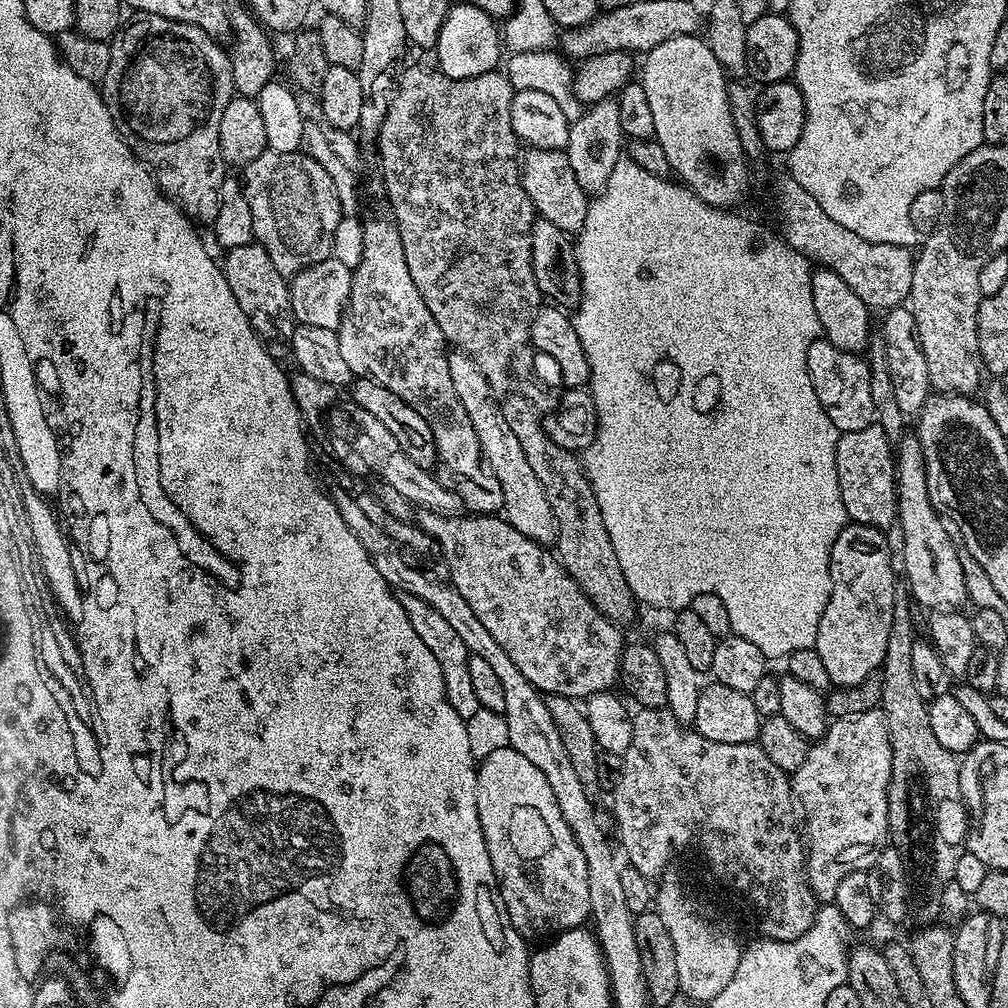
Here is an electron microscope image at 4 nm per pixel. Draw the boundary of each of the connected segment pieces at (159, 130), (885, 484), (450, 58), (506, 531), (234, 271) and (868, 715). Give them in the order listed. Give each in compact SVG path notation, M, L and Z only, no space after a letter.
M142 12L133 15L133 20L123 25L110 44L110 70L106 70L106 78L102 85L104 105L110 110L110 118L114 118L114 126L120 131L120 136L130 146L130 150L144 164L147 164L156 183L160 185L165 196L175 200L176 204L184 211L189 220L200 226L210 226L214 218L218 218L218 202L220 201L220 187L226 175L226 165L220 147L218 146L218 126L222 122L222 110L234 95L232 87L232 61L229 53L219 48L217 41L201 30L198 26L187 24L184 21L174 21L170 18L160 17L158 13Z
M873 422L866 430L841 432L836 443L836 469L838 470L838 490L842 490L842 506L853 524L865 524L871 528L888 530L897 523L896 518L896 462L894 444L882 430L882 426Z
M470 2L453 3L448 16L442 22L442 30L436 39L434 55L435 67L443 76L458 78L474 78L478 74L497 71L502 53L502 36L498 31L497 21L486 10L478 10Z
M417 511L415 523L426 534L430 534L430 538L436 540L437 549L444 552L444 564L448 567L447 579L453 588L458 590L458 594L462 594L462 598L466 598L466 603L470 605L470 610L474 610L474 614L478 614L478 619L482 621L482 626L486 626L498 646L502 646L502 650L506 650L508 657L514 661L514 666L518 666L518 670L526 678L526 682L530 682L541 694L548 696L565 696L577 702L584 702L587 696L596 696L599 692L604 692L607 688L617 687L620 678L620 659L626 647L626 639L622 633L621 625L613 624L612 621L606 619L600 611L594 606L594 602L590 602L590 598L586 598L586 594L578 586L578 582L574 582L574 578L570 578L570 574L560 565L559 559L555 555L547 556L545 545L537 544L536 541L526 538L526 534L522 534L518 530L514 530L514 526L510 526L507 520L496 514L472 514L464 520L460 516L439 516L433 512Z
M255 242L227 249L222 256L224 277L238 298L238 306L246 314L256 337L264 344L264 349L276 360L283 361L284 355L292 352L292 339L297 323L292 314L292 290L289 281L280 273L278 266L270 262L270 254Z
M879 707L829 723L823 736L809 747L806 762L791 773L792 795L802 813L802 832L806 837L806 879L821 905L836 899L838 882L848 872L868 872L890 844L888 830L888 787L892 773L890 734Z

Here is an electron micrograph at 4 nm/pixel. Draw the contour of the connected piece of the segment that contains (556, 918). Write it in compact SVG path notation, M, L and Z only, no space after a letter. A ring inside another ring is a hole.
M507 747L496 750L485 760L479 761L476 789L478 818L482 822L482 834L486 838L486 850L490 854L496 882L500 885L500 897L506 906L506 914L510 914L514 930L518 930L525 938L548 938L553 934L581 927L592 914L590 874L586 870L582 846L578 846L570 826L566 826L566 818L562 818L562 810L558 810L558 802L554 802L554 790L550 790L546 774L537 770L527 758L522 758L522 754Z

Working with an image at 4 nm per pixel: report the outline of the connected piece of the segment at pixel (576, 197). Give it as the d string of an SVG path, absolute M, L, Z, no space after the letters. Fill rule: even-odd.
M529 147L520 160L520 181L543 219L554 222L558 230L569 234L578 234L586 222L590 203L589 193L583 191L574 176L573 167L564 150L546 150Z

